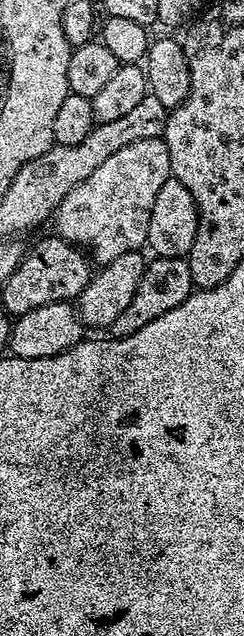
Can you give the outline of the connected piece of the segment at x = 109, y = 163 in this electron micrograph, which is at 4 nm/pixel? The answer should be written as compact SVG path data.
M146 138L122 146L122 150L110 154L86 182L78 182L78 186L62 198L54 213L55 235L75 244L100 266L114 262L114 258L127 252L143 249L148 242L154 198L158 198L162 182L171 176L170 154L163 139Z

